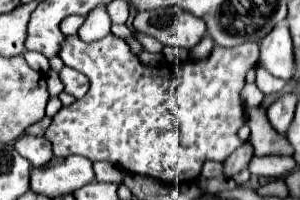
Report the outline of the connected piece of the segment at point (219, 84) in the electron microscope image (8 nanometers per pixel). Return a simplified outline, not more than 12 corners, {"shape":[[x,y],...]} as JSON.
{"shape":[[65,36],[89,92],[45,138],[179,184],[243,144],[257,42],[145,66]]}

